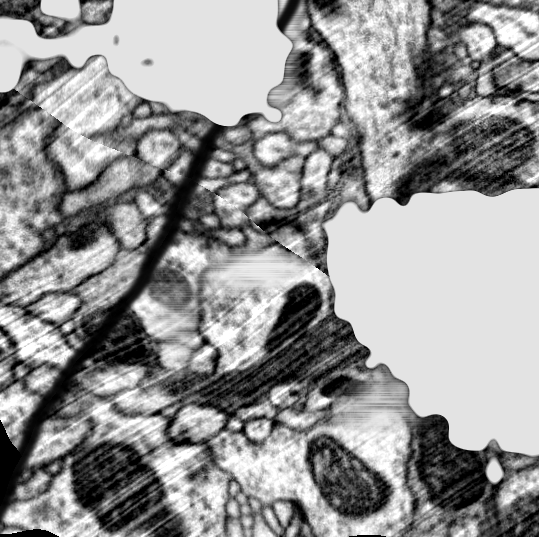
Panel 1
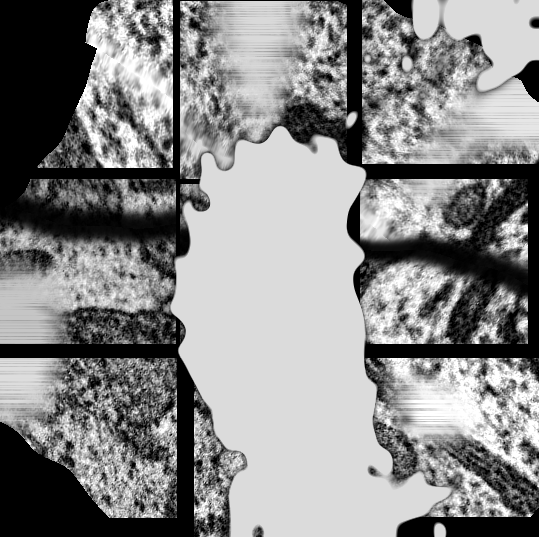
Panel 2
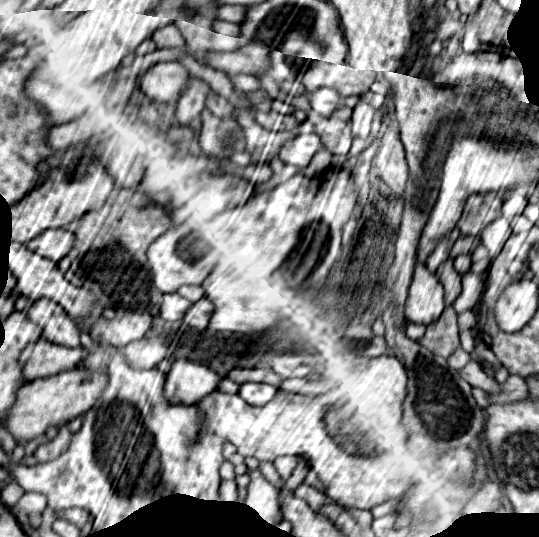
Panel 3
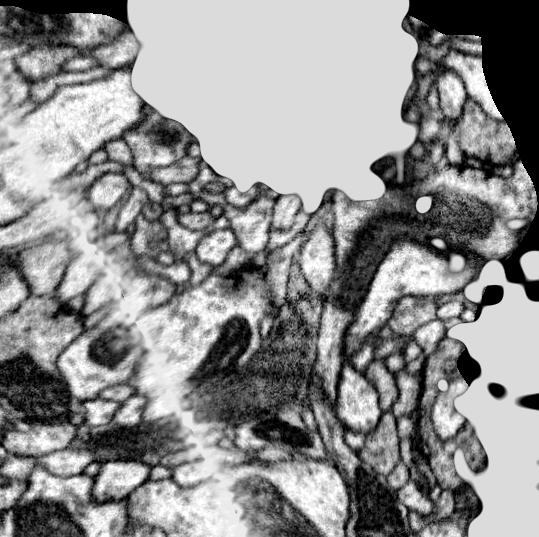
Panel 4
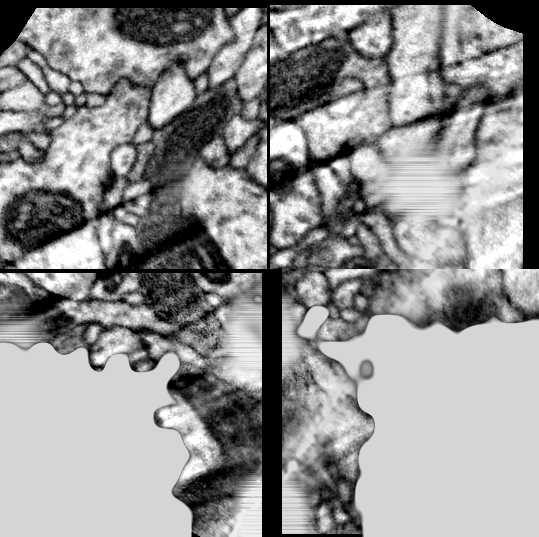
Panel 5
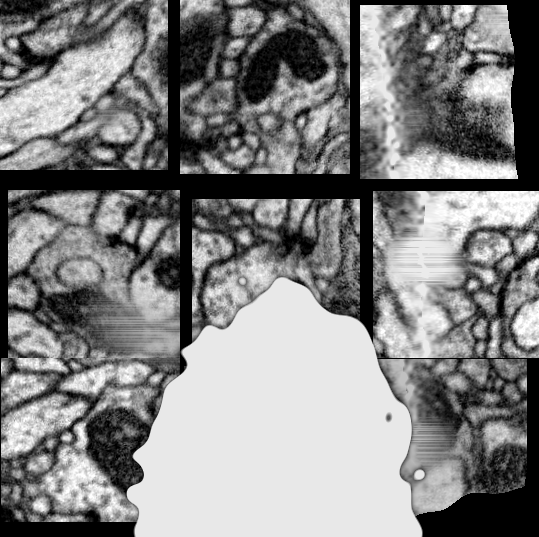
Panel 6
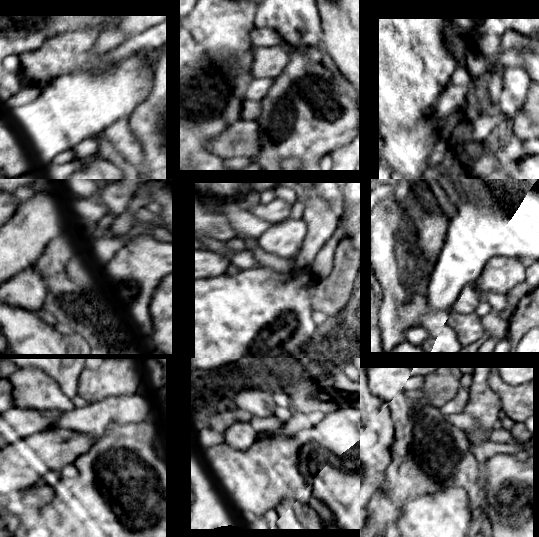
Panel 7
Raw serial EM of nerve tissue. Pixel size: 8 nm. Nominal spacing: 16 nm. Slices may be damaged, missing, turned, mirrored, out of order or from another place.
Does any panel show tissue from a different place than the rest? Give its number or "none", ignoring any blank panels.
2

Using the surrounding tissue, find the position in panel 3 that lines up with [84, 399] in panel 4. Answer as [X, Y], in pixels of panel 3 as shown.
[164, 291]

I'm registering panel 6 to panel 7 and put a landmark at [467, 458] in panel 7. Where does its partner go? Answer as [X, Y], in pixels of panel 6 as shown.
[461, 424]

